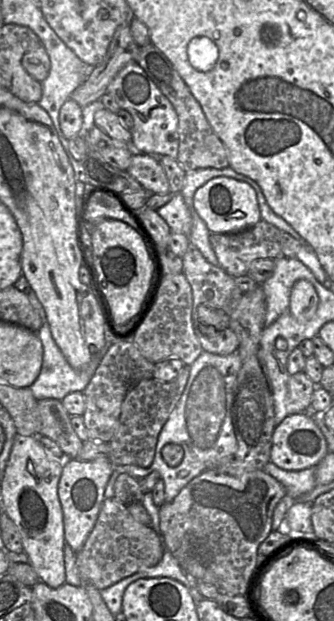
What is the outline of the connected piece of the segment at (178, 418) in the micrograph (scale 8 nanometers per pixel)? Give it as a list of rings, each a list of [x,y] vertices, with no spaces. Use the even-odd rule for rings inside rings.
[[[237,350],[230,355],[221,356],[203,351],[201,355],[190,365],[190,372],[184,391],[171,412],[167,422],[159,433],[155,456],[149,467],[139,467],[136,465],[122,466],[124,473],[136,479],[142,479],[157,471],[164,481],[165,502],[169,503],[179,494],[179,492],[196,476],[208,469],[214,469],[221,459],[234,454],[237,450],[237,440],[232,424],[232,406],[236,402],[237,375],[242,366],[241,358]],[[167,444],[177,444],[183,448],[183,460],[176,467],[169,466],[162,457],[162,449]]]

